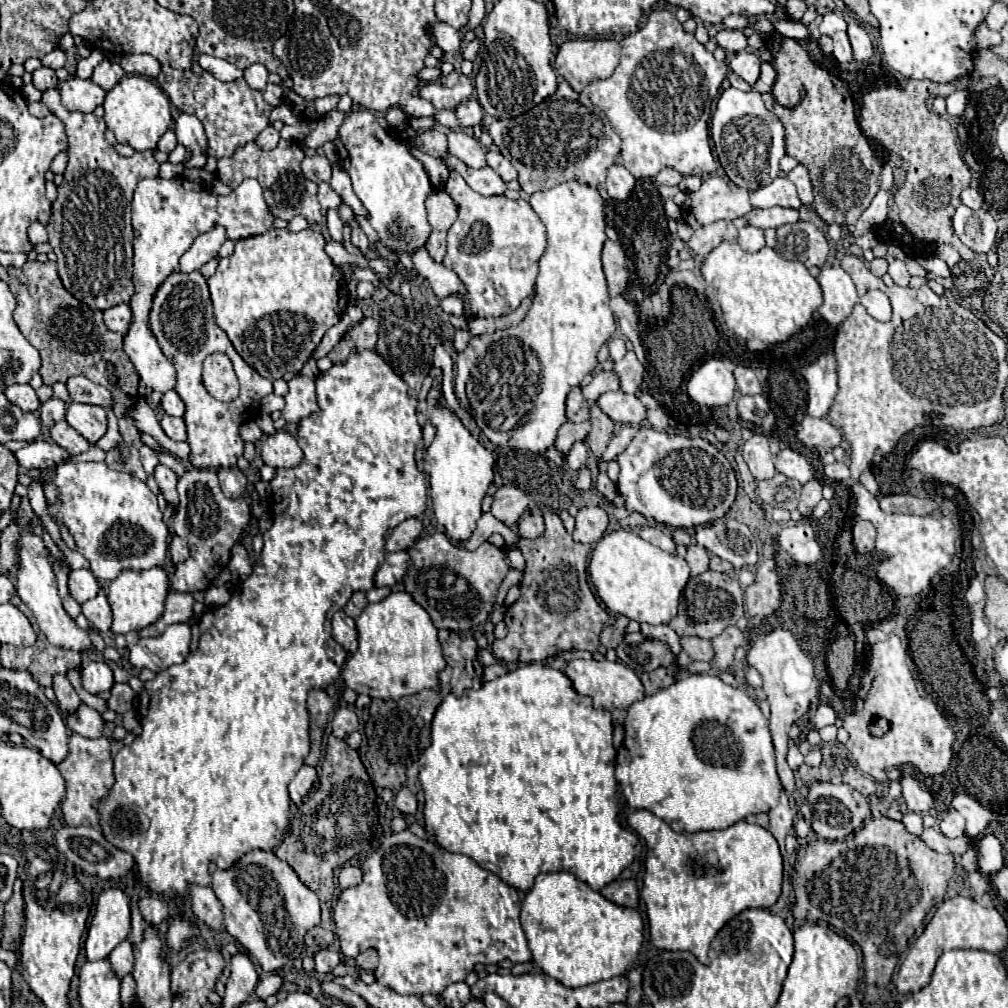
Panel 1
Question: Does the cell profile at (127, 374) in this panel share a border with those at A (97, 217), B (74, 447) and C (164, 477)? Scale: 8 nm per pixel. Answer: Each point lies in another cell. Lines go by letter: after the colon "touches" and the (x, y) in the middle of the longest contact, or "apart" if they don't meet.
A: touches (71, 294)
B: apart
C: apart

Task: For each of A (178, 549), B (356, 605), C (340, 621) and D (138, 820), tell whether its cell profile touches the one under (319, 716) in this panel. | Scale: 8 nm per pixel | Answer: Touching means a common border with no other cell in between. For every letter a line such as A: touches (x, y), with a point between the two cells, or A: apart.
A: apart
B: apart
C: apart
D: touches (309, 720)

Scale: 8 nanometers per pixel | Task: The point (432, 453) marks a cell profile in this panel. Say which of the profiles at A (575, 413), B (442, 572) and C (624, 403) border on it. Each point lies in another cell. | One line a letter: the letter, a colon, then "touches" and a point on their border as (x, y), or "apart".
A: apart
B: touches (448, 537)
C: apart

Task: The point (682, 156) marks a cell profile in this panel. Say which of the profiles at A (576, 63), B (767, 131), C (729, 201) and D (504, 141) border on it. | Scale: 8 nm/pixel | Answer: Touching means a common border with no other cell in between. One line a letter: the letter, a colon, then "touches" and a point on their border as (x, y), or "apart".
A: touches (612, 73)
B: touches (710, 116)
C: touches (710, 174)
D: touches (608, 120)

